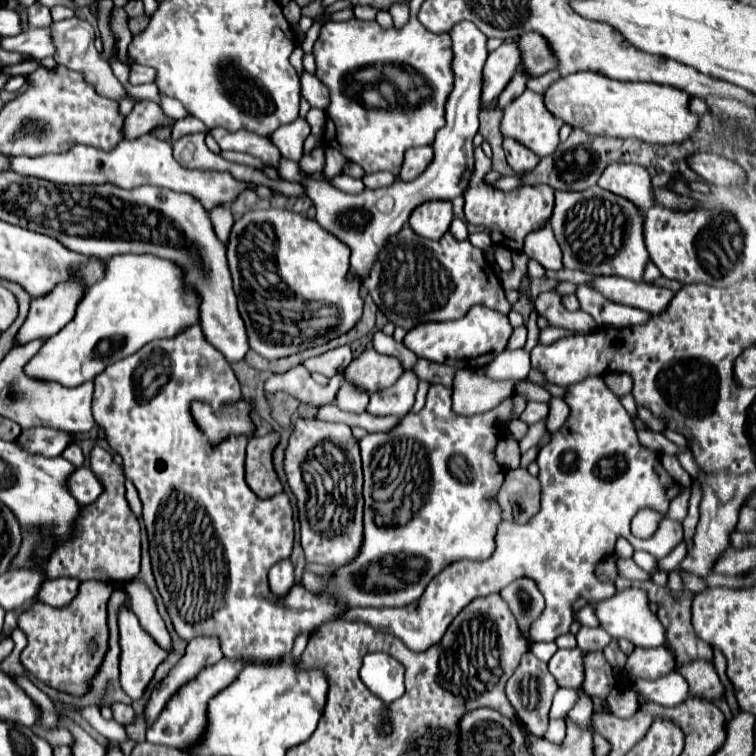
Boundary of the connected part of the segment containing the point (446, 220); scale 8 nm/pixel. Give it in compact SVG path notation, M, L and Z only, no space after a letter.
M431 200L417 206L409 218L409 226L429 240L439 240L453 220L453 204L449 200Z

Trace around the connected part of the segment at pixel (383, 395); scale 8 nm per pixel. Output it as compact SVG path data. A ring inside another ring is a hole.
M413 370L405 372L393 386L371 394L367 412L375 414L375 416L387 416L387 414L403 416L403 414L407 414L415 404L417 384L419 384L417 374Z

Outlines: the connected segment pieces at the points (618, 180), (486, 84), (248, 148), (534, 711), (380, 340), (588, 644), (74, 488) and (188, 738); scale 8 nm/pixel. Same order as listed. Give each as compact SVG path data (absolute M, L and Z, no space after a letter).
M613 162L599 178L599 186L635 202L641 210L653 206L651 202L651 176L639 164Z
M515 42L501 44L495 52L489 54L483 68L483 90L481 90L481 108L489 104L503 92L507 82L521 66L521 54Z
M213 128L211 136L215 138L215 142L219 144L221 150L247 152L247 154L263 160L269 166L279 166L281 152L267 136L259 136L259 134L249 132L249 130L229 132L229 130L223 130L223 128Z
M527 652L523 658L521 658L521 664L519 668L515 670L515 674L509 678L507 682L507 698L511 702L511 706L515 708L517 716L521 718L521 722L527 726L529 732L533 732L535 736L543 736L547 732L547 726L549 726L549 710L551 710L551 702L553 702L553 696L559 688L557 680L553 678L547 670L547 666L531 652Z
M381 330L373 334L373 346L375 346L375 350L379 350L379 352L383 352L383 354L395 354L395 356L405 356L405 358L409 358L409 364L407 364L407 366L415 366L415 362L417 362L417 356L413 354L413 364L411 364L411 354L409 354L409 350L403 348L393 336L387 336L387 334L383 334Z
M583 626L575 637L577 646L584 652L602 651L611 642L611 636L603 628L587 628L587 626Z
M77 468L69 478L67 478L67 490L71 496L81 504L91 504L99 494L101 494L101 482L93 476L89 468Z
M227 658L219 660L215 666L209 666L199 674L199 678L193 678L187 682L187 686L181 686L177 694L165 704L163 712L159 718L149 726L147 730L147 742L151 744L165 744L171 748L187 748L191 746L205 730L205 712L207 712L207 702L219 694L223 688L227 688L239 674L239 670L245 666L245 662L231 662Z

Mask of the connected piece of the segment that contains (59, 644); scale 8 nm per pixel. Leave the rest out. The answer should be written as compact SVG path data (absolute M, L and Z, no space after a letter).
M87 580L79 584L79 594L67 606L53 608L35 602L33 608L19 616L17 622L27 636L27 646L21 652L21 664L53 688L81 696L87 690L87 680L95 674L107 652L107 600L111 592L113 584Z

